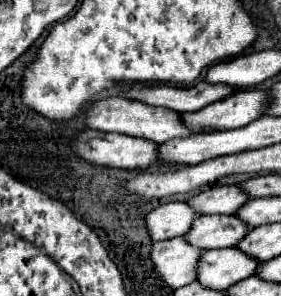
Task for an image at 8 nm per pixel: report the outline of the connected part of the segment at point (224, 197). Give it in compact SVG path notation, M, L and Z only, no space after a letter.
M214 186L188 198L188 204L200 214L234 214L246 200L240 186Z

